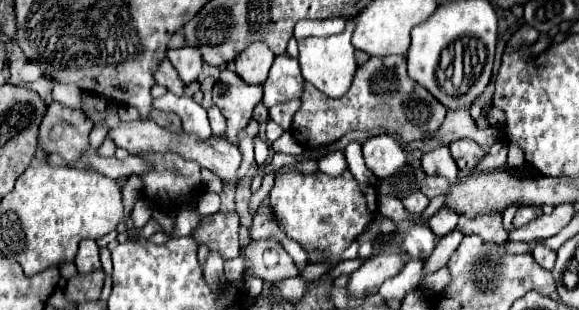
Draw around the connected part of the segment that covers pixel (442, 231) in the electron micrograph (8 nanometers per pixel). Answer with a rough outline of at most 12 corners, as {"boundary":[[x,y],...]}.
{"boundary":[[448,207],[428,219],[428,227],[438,235],[456,229],[458,215]]}

